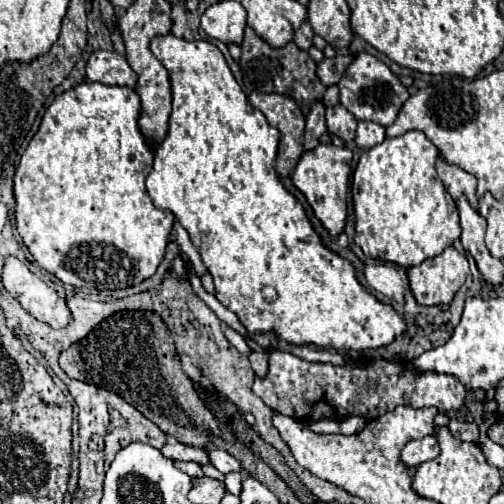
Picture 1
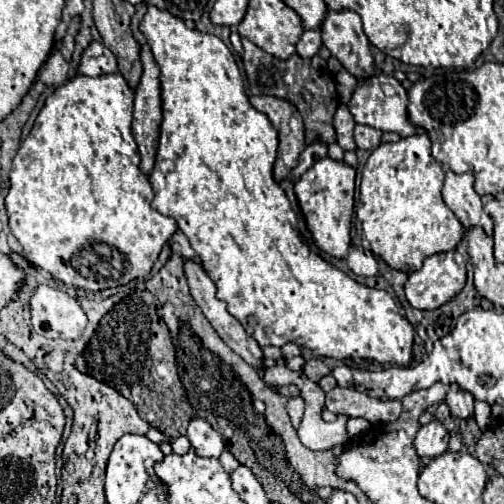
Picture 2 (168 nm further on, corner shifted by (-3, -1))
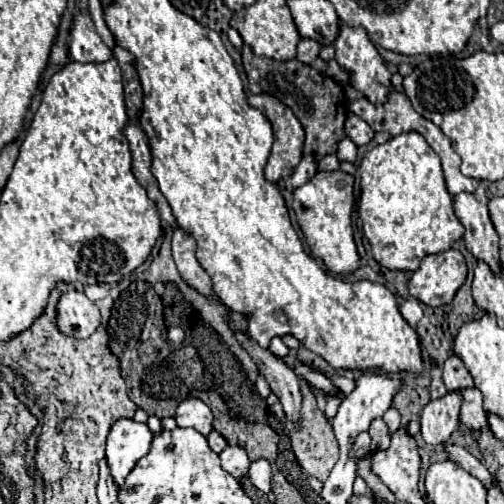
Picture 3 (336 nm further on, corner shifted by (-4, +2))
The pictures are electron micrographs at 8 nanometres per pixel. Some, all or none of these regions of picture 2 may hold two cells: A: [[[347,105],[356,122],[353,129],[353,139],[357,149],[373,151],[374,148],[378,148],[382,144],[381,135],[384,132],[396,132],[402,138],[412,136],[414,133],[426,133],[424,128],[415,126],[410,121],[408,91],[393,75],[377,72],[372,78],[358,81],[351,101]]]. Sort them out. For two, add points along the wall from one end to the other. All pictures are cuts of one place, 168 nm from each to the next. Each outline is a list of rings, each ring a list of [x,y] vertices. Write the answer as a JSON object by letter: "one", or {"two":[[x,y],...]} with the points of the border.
{"A":{"two":[[356,124],[363,123],[376,127],[381,133]]}}

